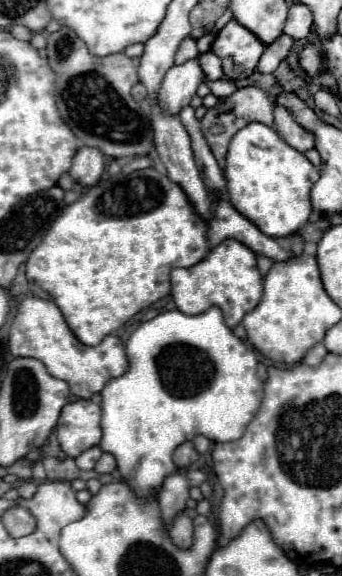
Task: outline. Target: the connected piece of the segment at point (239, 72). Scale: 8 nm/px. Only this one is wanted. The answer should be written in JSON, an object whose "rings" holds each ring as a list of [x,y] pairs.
{"rings":[[[236,19],[226,23],[212,43],[212,53],[218,55],[224,75],[232,81],[248,79],[254,73],[264,49],[266,45]]]}

